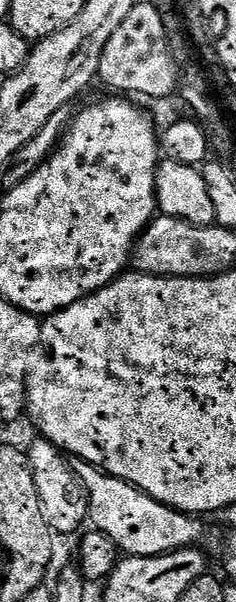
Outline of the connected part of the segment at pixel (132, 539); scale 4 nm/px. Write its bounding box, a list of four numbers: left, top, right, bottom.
[71,459,205,557]

